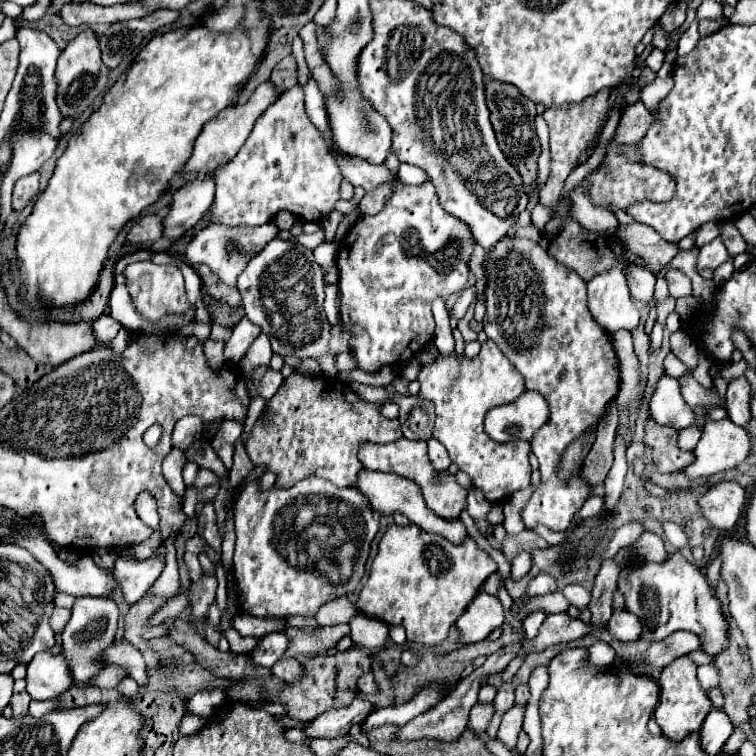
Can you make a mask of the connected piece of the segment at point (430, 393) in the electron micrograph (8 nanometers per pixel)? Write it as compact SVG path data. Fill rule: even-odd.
M484 341L480 353L474 359L466 355L440 355L434 363L424 365L418 373L420 397L430 399L436 405L436 423L432 429L432 437L438 439L450 453L452 463L458 465L460 471L468 473L474 487L478 487L484 497L492 503L498 503L510 497L514 491L526 489L530 485L530 443L498 443L484 433L486 413L498 405L506 405L516 401L526 385L516 371L514 365L498 351L494 341Z

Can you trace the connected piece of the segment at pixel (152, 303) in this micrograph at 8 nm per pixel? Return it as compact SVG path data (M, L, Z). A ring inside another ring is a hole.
M140 261L140 263L130 263L126 267L126 277L128 277L128 289L132 295L132 301L146 319L158 321L166 313L184 313L188 303L186 303L186 289L184 289L184 277L182 271L176 265L156 265L150 261Z

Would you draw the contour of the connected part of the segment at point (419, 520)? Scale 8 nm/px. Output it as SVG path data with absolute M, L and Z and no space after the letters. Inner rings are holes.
M362 469L362 471L358 473L358 479L356 479L354 487L368 497L370 505L372 505L376 511L380 511L380 515L402 513L402 515L406 515L408 519L412 519L418 527L422 527L424 531L428 531L428 533L440 533L442 537L450 539L450 541L456 543L456 545L462 543L462 539L466 537L466 527L464 527L464 523L462 523L460 519L448 521L448 519L442 519L442 517L434 515L432 511L428 511L428 507L426 507L426 503L424 503L424 499L422 499L422 493L418 491L418 485L410 483L410 479L402 479L402 477L394 475L394 473L376 473L376 471L366 471L366 469Z

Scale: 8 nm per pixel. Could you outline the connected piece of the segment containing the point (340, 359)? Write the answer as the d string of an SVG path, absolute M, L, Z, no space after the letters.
M344 352L336 358L336 368L339 372L352 370L356 366L356 361L352 353Z

